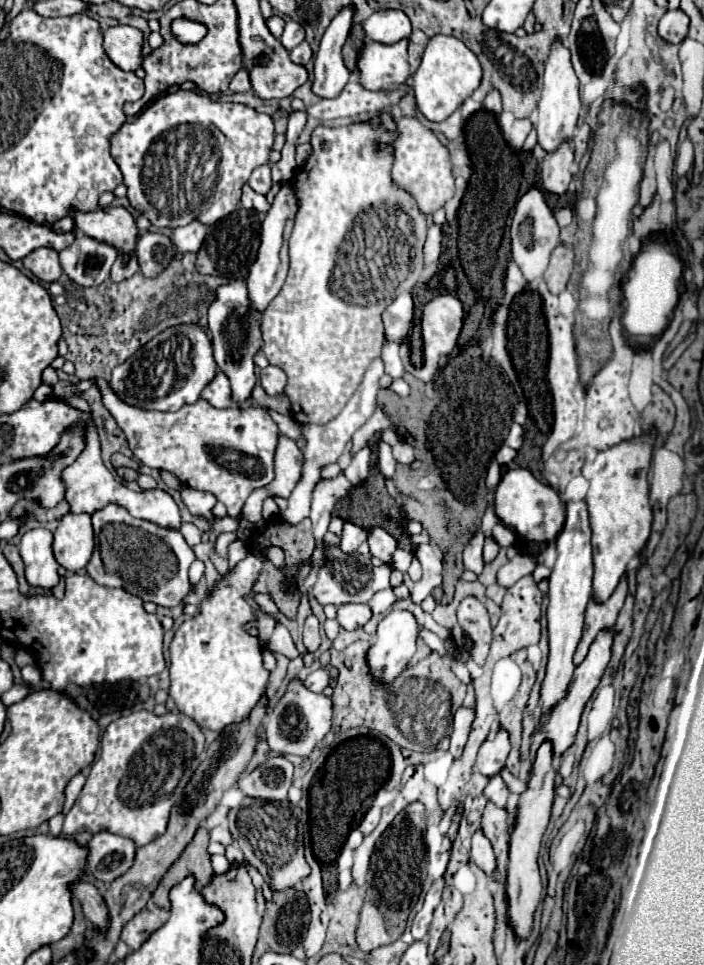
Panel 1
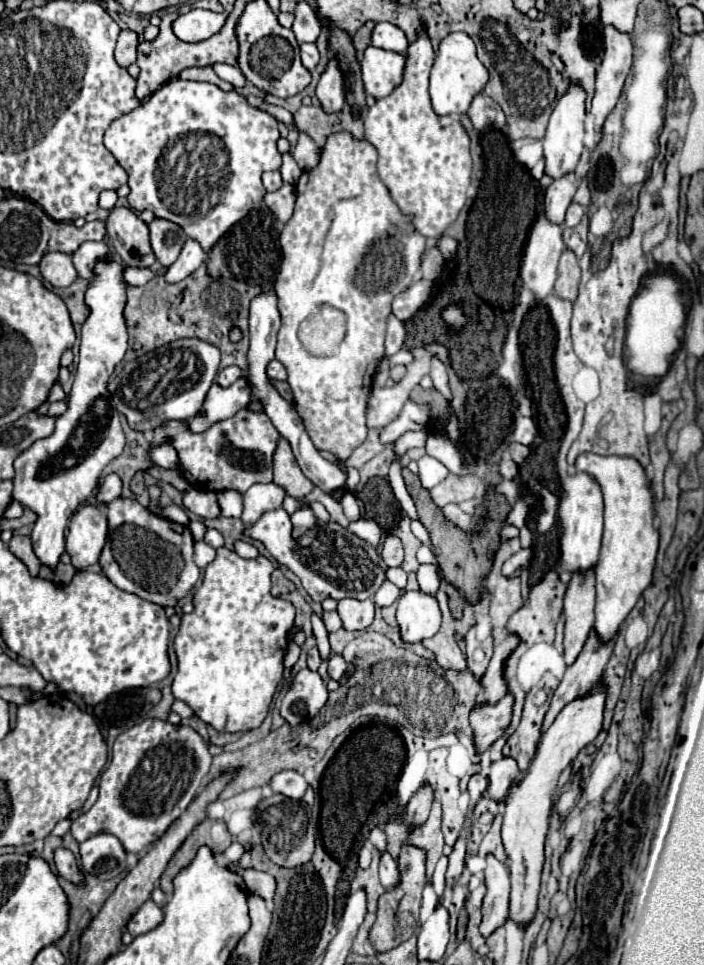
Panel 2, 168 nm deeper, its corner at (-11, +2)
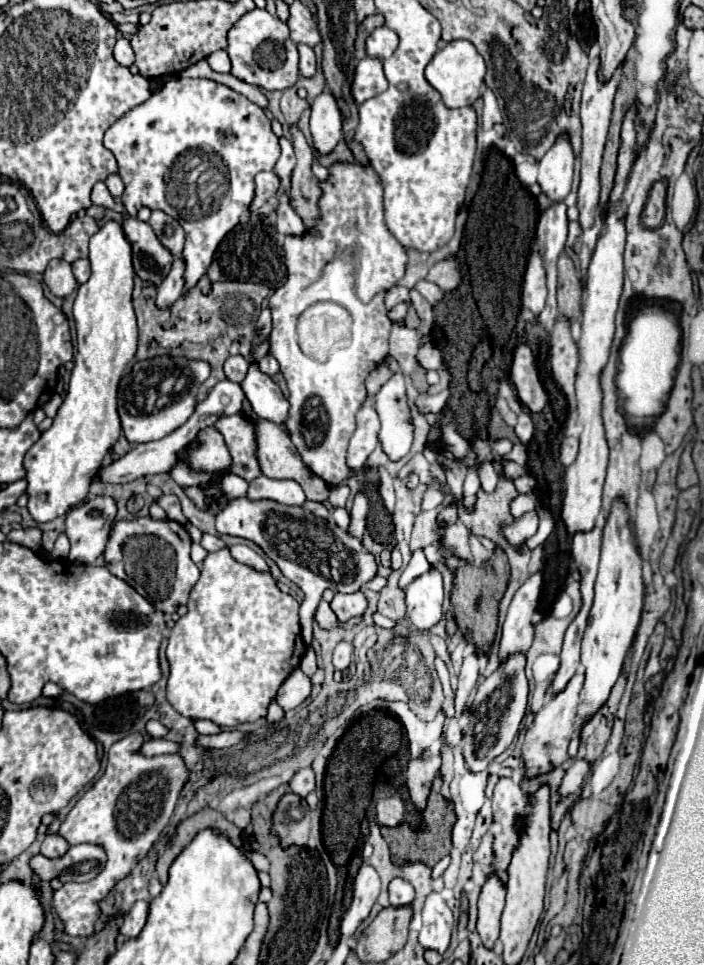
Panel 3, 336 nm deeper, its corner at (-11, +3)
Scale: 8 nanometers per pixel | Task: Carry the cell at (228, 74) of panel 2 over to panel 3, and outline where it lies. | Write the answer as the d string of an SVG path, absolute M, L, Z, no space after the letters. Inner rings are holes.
M218 50L218 52L212 52L208 58L208 64L212 70L216 72L230 72L230 58L224 50Z

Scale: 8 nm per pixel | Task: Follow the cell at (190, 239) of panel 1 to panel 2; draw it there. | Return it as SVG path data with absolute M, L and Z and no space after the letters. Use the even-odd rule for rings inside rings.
M188 239L188 241L184 243L182 253L180 253L178 259L168 267L168 271L166 271L164 277L166 277L168 283L178 283L178 281L182 281L184 277L188 277L190 273L194 273L206 259L208 259L208 251L204 251L202 245L198 245L198 241Z

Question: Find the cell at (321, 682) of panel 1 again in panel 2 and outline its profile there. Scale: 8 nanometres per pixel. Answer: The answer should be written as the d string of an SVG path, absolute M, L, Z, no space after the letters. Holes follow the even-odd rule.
M342 655L330 657L330 661L328 661L328 677L334 679L334 681L340 681L342 675L344 675L344 671L346 671L346 663L344 663Z

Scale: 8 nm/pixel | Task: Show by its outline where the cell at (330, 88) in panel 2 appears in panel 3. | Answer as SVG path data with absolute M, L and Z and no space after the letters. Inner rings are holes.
M322 92L314 104L310 114L310 132L312 132L312 146L318 154L330 154L342 138L342 116L338 112L336 100L330 92Z

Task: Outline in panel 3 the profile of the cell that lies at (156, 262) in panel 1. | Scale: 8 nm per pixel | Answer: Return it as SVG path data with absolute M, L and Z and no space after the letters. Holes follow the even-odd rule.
M152 210L148 224L154 228L158 240L178 258L184 248L184 230L178 224L178 220L174 220L172 216L168 216L162 210Z

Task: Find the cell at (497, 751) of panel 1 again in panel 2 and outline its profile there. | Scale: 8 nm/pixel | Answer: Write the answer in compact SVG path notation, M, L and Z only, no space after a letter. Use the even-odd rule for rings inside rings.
M502 757L500 761L492 763L488 775L488 793L496 801L504 801L508 787L518 781L520 769L512 757Z

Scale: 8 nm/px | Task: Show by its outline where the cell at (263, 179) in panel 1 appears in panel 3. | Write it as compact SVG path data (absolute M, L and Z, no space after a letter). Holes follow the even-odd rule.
M260 172L254 178L254 184L256 184L256 192L254 192L254 200L252 200L250 208L248 208L250 212L256 212L268 198L272 198L278 192L280 178L274 172Z

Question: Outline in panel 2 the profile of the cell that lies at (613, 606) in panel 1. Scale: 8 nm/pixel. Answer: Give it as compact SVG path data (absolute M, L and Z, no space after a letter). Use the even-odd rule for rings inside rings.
M594 629L590 631L582 653L566 669L566 673L552 697L550 709L542 723L542 731L546 731L552 725L552 721L564 709L566 703L584 695L588 689L592 689L600 681L602 671L612 655L612 649L614 649L614 641L606 641L606 645L602 645L602 641L598 641L598 633L594 633Z

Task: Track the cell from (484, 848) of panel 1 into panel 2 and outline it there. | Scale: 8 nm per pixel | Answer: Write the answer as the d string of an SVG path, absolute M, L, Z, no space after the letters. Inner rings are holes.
M486 855L486 897L482 905L482 925L480 931L488 937L494 929L498 929L508 917L508 901L510 901L510 869L494 855Z

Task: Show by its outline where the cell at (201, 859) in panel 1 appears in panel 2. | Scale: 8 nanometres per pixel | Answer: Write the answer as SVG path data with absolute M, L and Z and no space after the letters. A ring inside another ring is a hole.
M206 819L202 821L192 833L190 837L182 843L182 847L176 851L176 855L170 859L164 875L160 877L160 889L170 895L174 891L172 881L174 877L186 867L190 865L190 861L196 857L196 851L206 845L212 849L214 855L220 855L226 851L226 847L232 843L232 837L224 825L224 821L214 821L214 819Z

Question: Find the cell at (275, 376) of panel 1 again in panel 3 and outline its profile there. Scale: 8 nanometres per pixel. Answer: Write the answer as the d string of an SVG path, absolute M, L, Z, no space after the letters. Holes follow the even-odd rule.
M266 354L266 356L258 362L258 366L260 366L260 370L262 370L264 374L268 374L268 376L274 376L274 374L280 370L280 366L278 366L278 362L276 362L276 358L274 358L272 354Z

